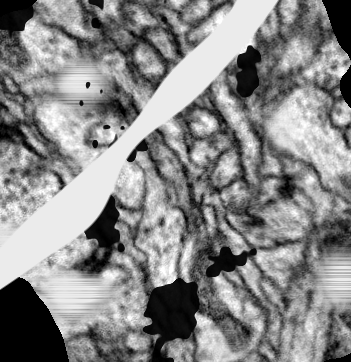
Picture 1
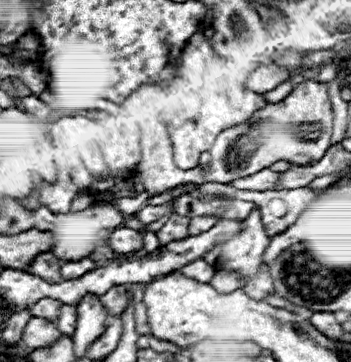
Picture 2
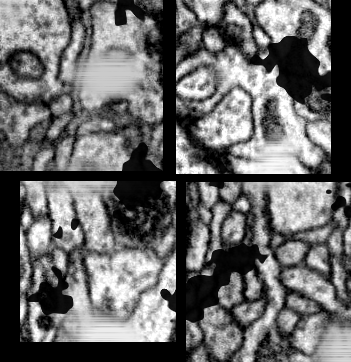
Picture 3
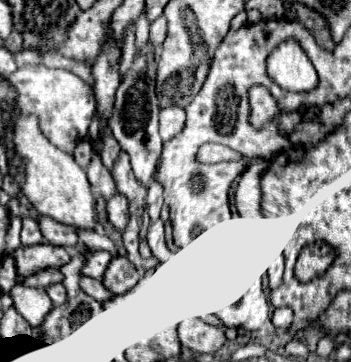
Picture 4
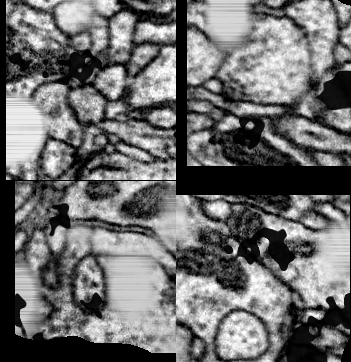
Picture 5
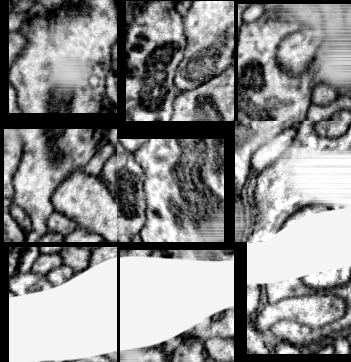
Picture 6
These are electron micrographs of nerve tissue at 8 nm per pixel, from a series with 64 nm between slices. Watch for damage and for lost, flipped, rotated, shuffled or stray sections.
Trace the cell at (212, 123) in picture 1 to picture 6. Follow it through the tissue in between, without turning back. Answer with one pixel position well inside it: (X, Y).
(111, 172)

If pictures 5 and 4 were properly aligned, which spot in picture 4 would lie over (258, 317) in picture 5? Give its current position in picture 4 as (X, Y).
(265, 51)

